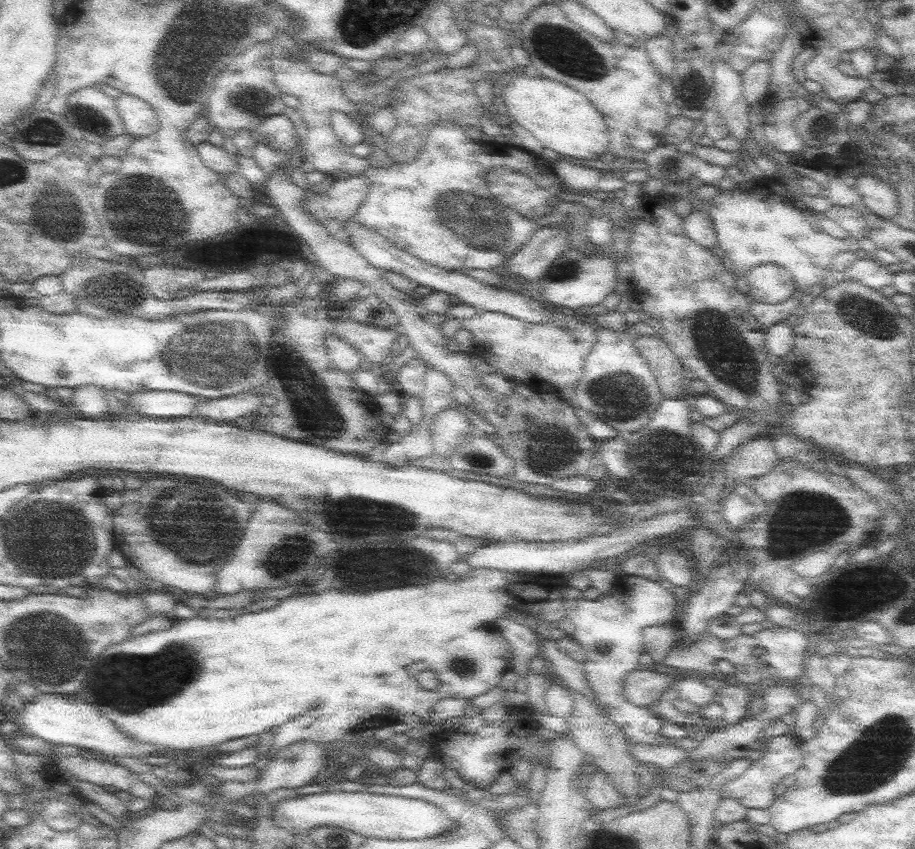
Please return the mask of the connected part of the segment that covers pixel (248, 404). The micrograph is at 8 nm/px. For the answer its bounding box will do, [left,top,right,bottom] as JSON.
[191,391,262,422]

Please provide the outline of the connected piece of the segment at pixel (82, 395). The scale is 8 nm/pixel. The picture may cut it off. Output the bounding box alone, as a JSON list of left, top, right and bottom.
[66,384,109,419]

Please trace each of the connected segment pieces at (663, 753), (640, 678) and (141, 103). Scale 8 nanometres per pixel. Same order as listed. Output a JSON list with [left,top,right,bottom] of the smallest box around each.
[[632,742,689,769],[624,667,676,707],[116,93,158,137]]

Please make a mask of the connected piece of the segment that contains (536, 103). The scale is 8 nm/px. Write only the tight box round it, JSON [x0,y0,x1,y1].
[500,73,609,160]

